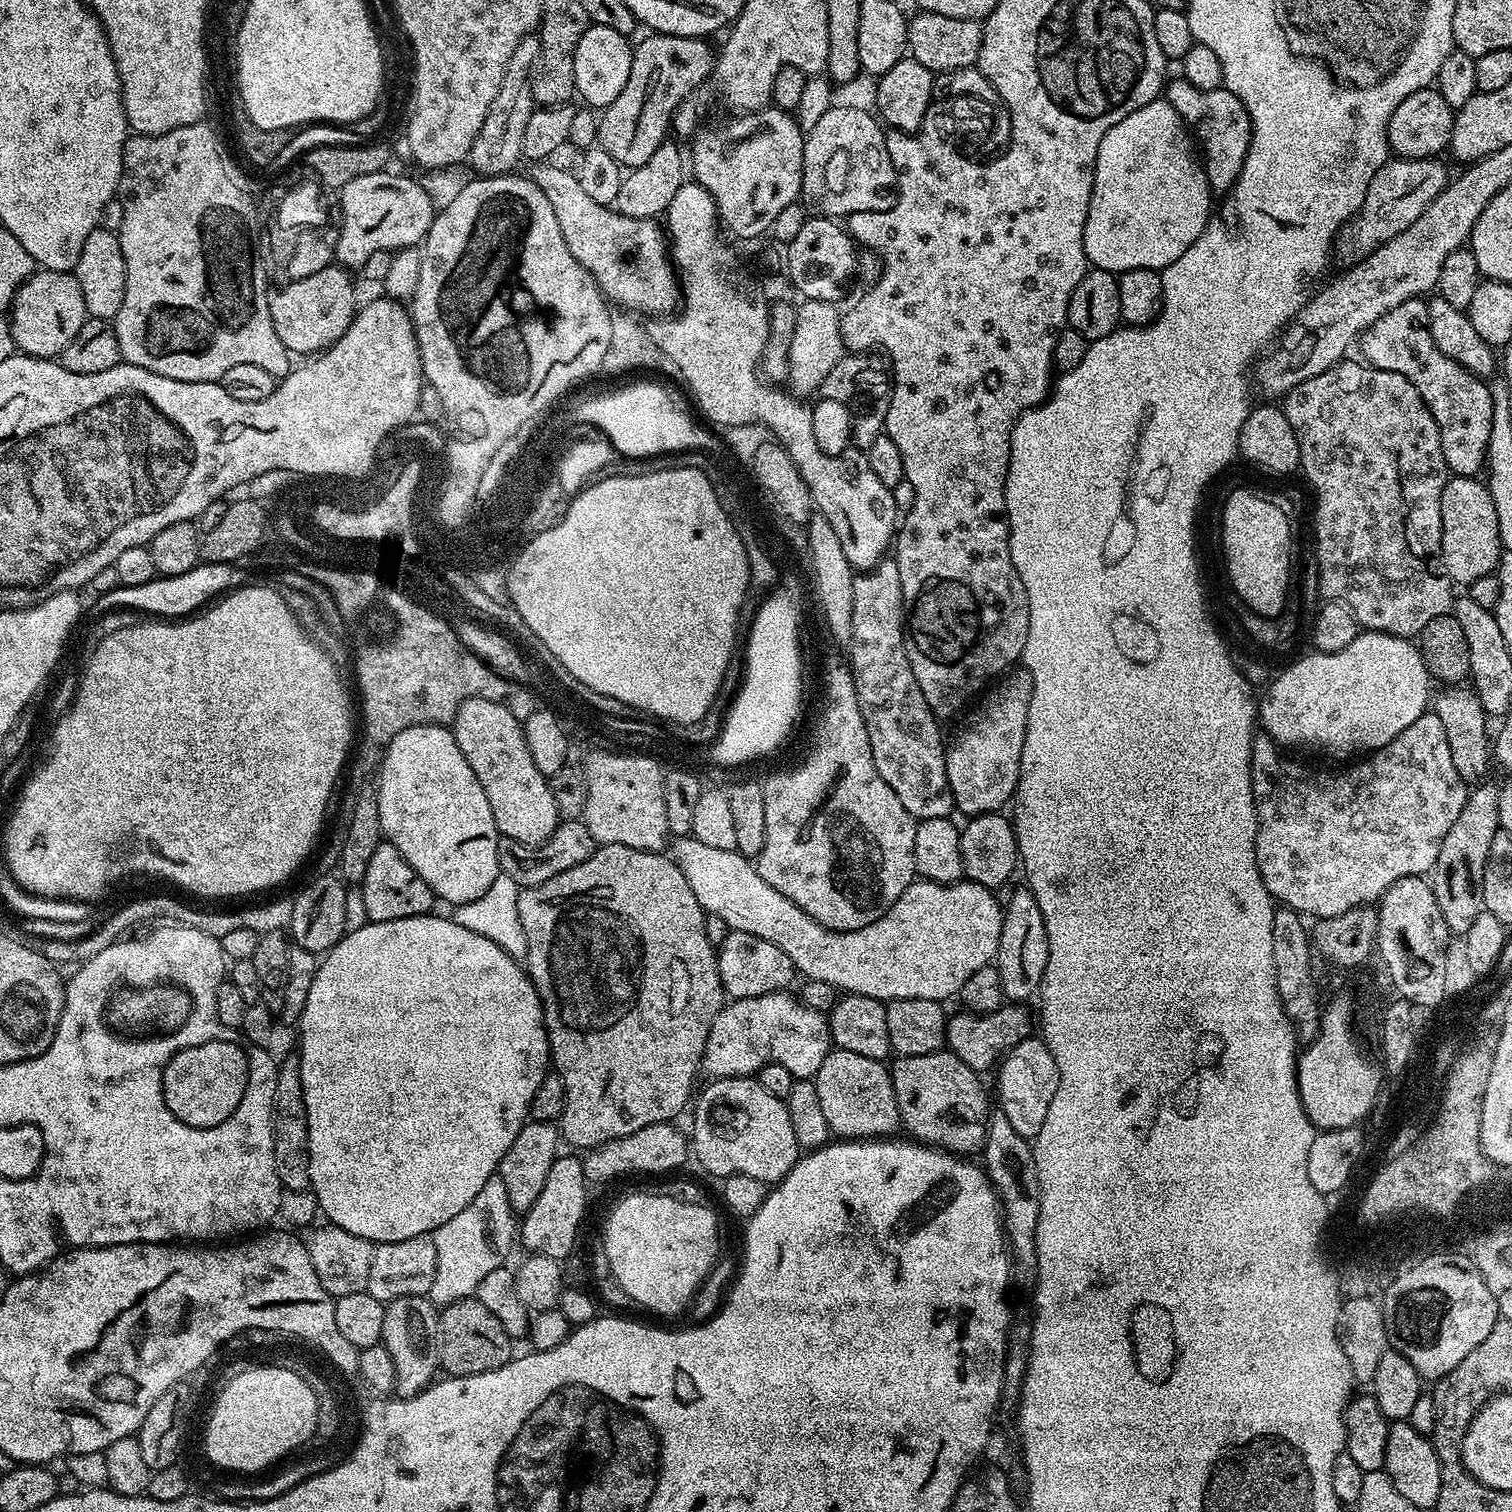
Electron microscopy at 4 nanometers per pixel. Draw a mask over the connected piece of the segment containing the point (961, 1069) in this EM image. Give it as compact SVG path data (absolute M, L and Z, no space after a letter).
M941 1050L934 1054L918 1054L917 1056L902 1056L895 1061L896 1065L891 1065L892 1085L894 1086L894 1098L898 1102L898 1114L900 1122L905 1132L913 1141L927 1144L933 1148L940 1148L943 1152L954 1152L958 1156L965 1158L971 1157L971 1152L979 1153L984 1146L984 1140L988 1136L988 1118L990 1115L990 1107L988 1108L988 1092L984 1089L981 1073L970 1070L970 1066L966 1066L966 1062L962 1062L962 1058L958 1058L953 1052Z

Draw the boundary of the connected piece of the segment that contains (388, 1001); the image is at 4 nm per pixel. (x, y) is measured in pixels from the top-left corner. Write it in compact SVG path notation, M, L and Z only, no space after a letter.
M437 914L426 916L411 916L410 918L398 918L390 922L369 922L362 926L361 929L353 932L345 931L344 937L337 942L329 952L323 953L319 961L316 973L314 974L314 986L310 986L310 994L306 998L306 1006L302 1010L298 1021L300 1028L300 1049L298 1055L300 1058L300 1073L302 1074L302 1094L306 1102L306 1114L308 1115L308 1129L310 1130L310 1182L311 1193L316 1197L316 1203L319 1211L329 1216L331 1223L337 1228L346 1230L350 1234L358 1234L358 1238L367 1240L373 1245L382 1243L402 1242L406 1239L412 1239L415 1236L427 1237L435 1232L442 1222L450 1222L458 1210L466 1210L470 1202L474 1202L478 1190L486 1186L486 1182L494 1175L497 1175L502 1158L506 1150L510 1150L510 1145L514 1143L514 1138L518 1138L518 1130L529 1119L532 1110L532 1099L534 1094L538 1094L538 1086L542 1086L545 1076L550 1072L550 1053L548 1050L548 1031L544 1025L544 1011L540 1005L540 999L536 993L536 987L532 985L532 979L529 978L527 971L514 959L502 946L494 946L490 938L482 938L482 934L474 934L474 930L466 930L466 926L458 926L455 919L448 918L443 920Z

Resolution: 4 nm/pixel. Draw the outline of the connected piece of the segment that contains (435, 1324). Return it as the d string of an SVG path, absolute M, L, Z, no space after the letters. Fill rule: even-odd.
M427 1295L400 1297L385 1303L382 1343L390 1350L396 1370L395 1395L407 1398L433 1383L440 1365L440 1317L437 1305ZM433 1375L433 1376L432 1376Z

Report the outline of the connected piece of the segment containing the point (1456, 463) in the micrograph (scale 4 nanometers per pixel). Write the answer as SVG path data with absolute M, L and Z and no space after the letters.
M1423 299L1407 300L1405 304L1401 304L1398 309L1399 316L1400 324L1381 322L1371 324L1365 330L1362 337L1365 356L1363 359L1371 367L1402 374L1402 378L1406 378L1406 382L1410 382L1410 386L1414 386L1414 390L1418 390L1418 394L1422 398L1422 402L1426 402L1434 422L1438 422L1438 430L1442 438L1442 454L1445 463L1448 464L1449 473L1457 476L1479 477L1486 468L1490 430L1494 419L1492 392L1484 385L1487 383L1481 377L1458 366L1458 362L1454 362L1454 358L1446 358L1446 354L1442 354L1442 350L1438 350L1438 346L1434 346L1434 338L1430 338L1428 329L1428 305Z

